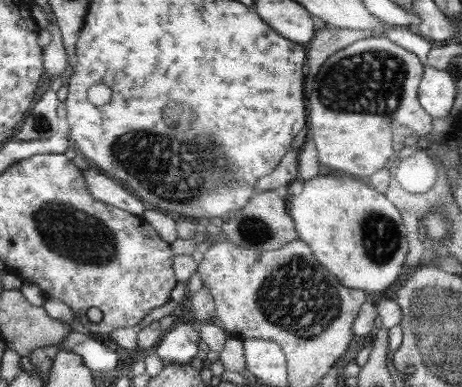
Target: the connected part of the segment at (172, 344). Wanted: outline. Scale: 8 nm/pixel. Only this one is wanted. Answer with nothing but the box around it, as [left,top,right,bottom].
[155,323,201,364]

